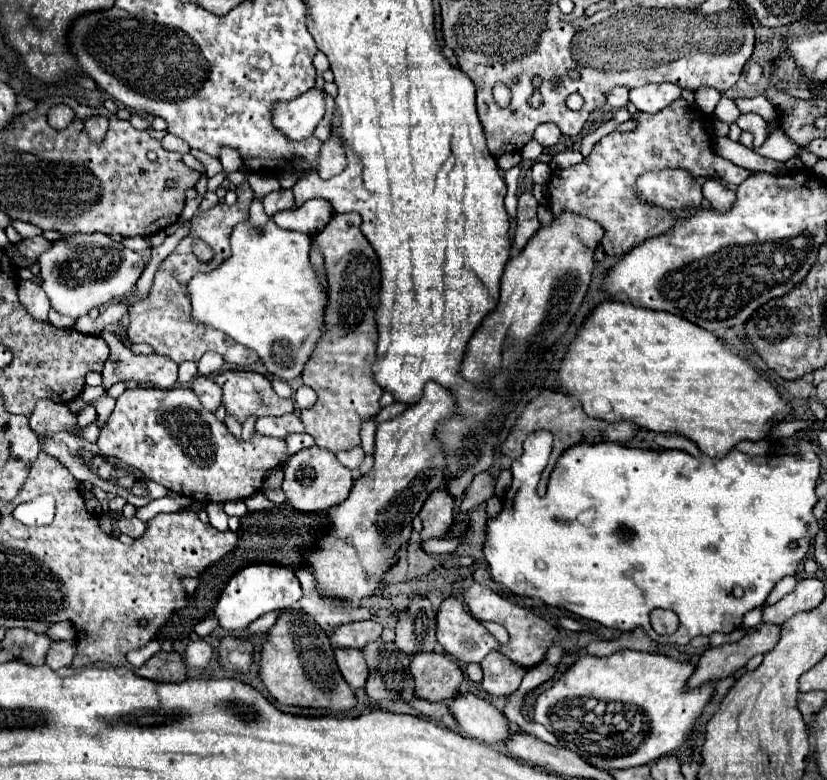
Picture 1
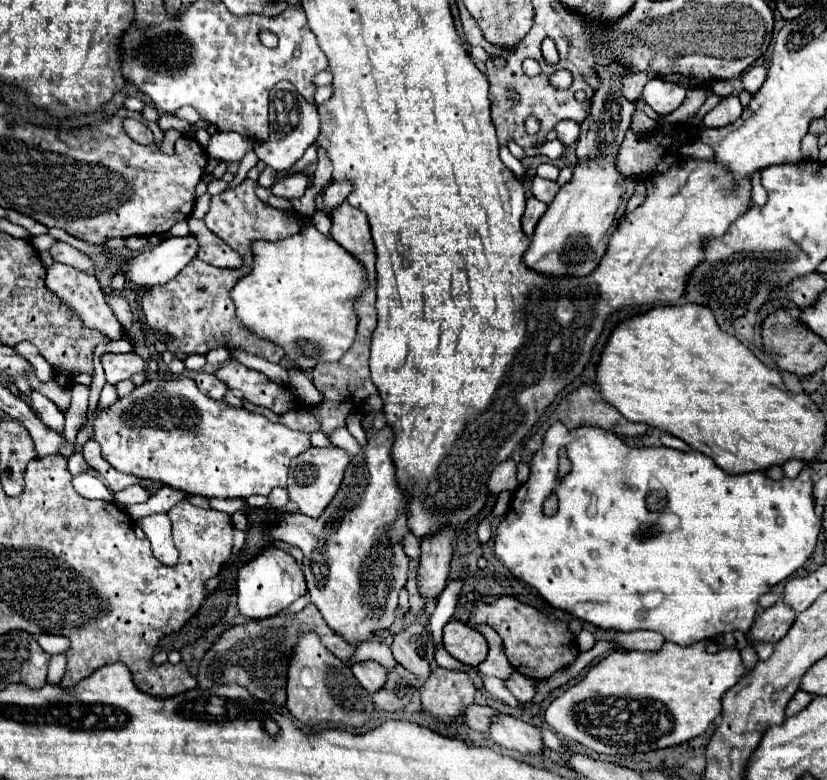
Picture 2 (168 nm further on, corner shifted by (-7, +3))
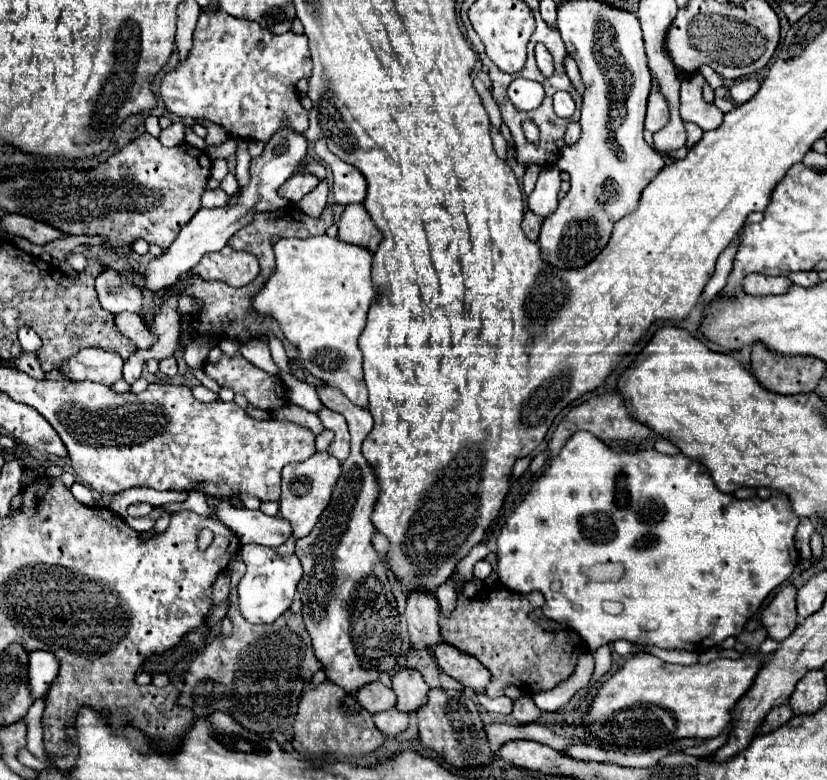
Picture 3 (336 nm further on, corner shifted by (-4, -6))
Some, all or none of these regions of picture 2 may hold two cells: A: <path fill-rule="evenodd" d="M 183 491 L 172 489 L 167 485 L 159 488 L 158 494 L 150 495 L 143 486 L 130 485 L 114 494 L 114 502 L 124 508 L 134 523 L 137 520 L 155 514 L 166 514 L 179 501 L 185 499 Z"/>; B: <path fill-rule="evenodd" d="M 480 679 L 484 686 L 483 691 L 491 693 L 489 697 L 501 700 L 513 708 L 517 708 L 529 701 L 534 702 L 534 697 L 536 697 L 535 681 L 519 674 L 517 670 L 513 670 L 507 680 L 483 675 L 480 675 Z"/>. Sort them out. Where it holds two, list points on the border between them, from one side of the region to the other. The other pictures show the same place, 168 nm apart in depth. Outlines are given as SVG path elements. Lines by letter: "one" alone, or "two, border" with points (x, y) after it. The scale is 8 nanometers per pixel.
A: two, border (150, 495), (145, 501), (133, 503), (124, 508)
B: two, border (504, 680), (504, 686), (520, 704)

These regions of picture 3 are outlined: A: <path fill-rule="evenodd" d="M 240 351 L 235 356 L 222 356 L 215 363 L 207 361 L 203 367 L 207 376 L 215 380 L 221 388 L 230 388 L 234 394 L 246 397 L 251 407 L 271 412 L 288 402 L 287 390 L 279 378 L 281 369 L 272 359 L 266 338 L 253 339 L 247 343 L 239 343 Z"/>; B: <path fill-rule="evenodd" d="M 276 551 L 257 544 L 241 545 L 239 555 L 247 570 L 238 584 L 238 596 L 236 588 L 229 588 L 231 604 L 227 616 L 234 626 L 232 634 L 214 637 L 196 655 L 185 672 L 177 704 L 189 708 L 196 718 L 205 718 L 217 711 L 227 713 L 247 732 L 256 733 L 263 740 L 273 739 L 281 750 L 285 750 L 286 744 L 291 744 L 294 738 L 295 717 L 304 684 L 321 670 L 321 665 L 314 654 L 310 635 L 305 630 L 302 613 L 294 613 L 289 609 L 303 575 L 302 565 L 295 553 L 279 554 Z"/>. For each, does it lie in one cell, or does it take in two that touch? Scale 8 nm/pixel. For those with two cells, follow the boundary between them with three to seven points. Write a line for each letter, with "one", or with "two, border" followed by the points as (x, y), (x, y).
A: two, border (239, 354), (257, 367), (278, 375)
B: two, border (238, 596), (239, 611), (251, 623), (271, 623), (289, 609)

